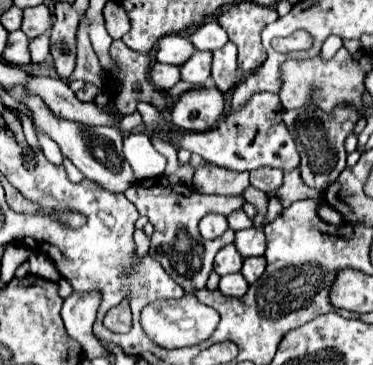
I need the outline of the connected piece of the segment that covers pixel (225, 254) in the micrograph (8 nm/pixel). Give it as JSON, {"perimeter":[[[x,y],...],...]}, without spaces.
{"perimeter":[[[233,244],[221,248],[217,252],[217,256],[215,256],[215,272],[219,276],[227,276],[227,274],[239,272],[241,264],[243,264],[243,258],[239,256],[239,252],[237,252],[237,248]]]}

